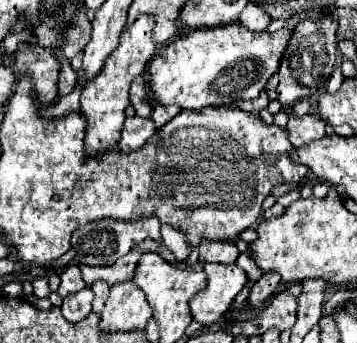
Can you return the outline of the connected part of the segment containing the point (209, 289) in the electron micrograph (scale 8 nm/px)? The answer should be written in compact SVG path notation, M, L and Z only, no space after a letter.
M207 263L203 271L207 275L207 285L193 295L189 307L195 321L211 325L229 309L237 293L247 283L247 275L237 265L219 263Z

